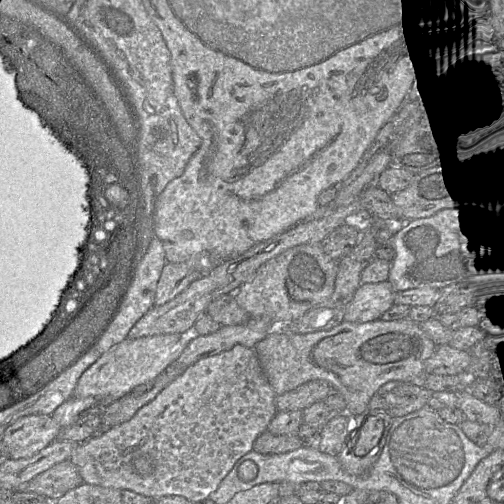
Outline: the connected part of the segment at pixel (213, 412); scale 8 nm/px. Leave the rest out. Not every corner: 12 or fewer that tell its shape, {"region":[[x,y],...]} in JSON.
{"region":[[254,349],[77,444],[86,484],[208,499],[277,413]]}

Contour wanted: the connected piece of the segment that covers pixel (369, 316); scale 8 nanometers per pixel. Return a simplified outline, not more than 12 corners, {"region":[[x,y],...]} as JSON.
{"region":[[388,280],[361,284],[344,321],[380,319],[394,305]]}

